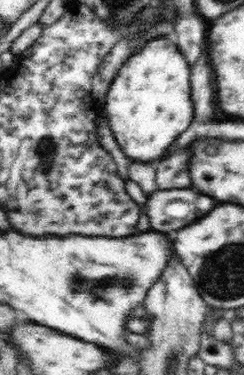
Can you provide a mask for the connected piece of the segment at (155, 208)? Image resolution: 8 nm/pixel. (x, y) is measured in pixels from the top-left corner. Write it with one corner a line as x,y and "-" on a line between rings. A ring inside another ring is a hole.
189,188
158,189
147,196
146,207
152,231
172,235
207,215
213,207
217,207
217,201

